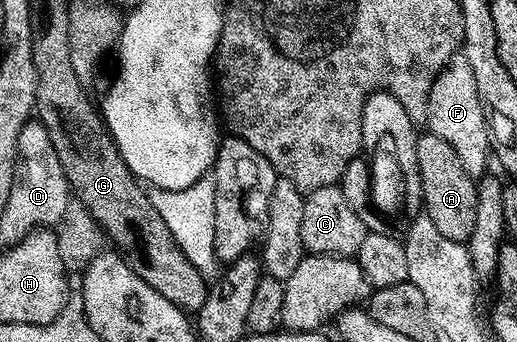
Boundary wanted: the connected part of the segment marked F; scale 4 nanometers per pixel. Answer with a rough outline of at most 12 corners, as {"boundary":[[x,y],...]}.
{"boundary":[[452,57],[430,90],[426,128],[466,174],[489,171],[474,70]]}

